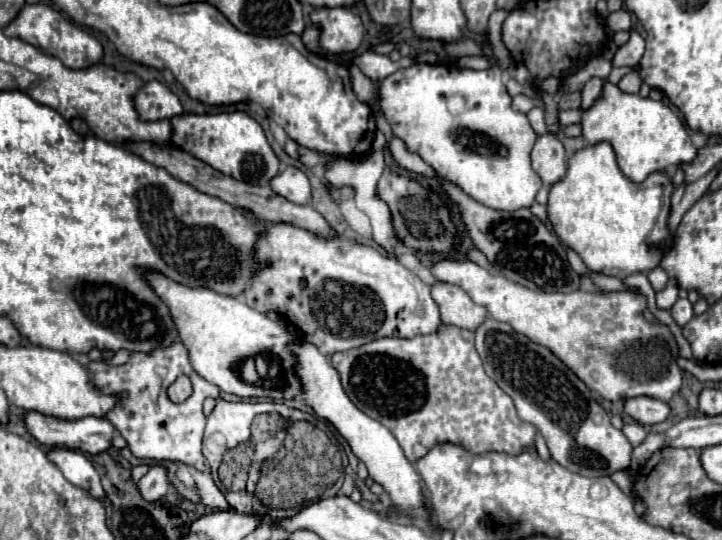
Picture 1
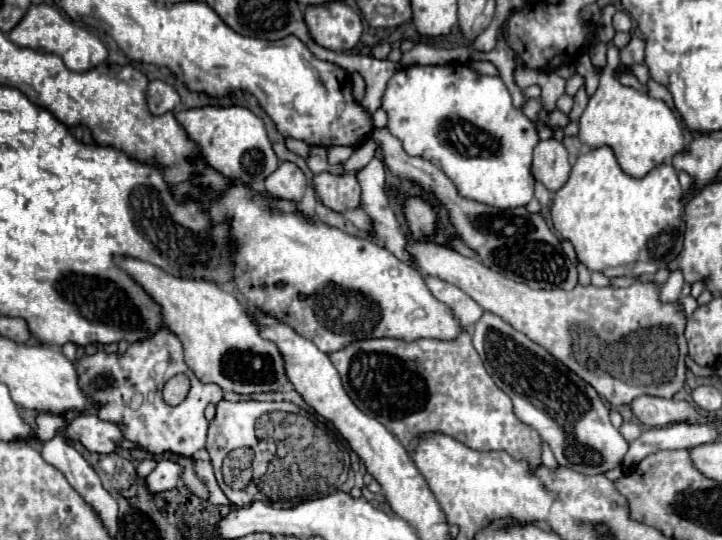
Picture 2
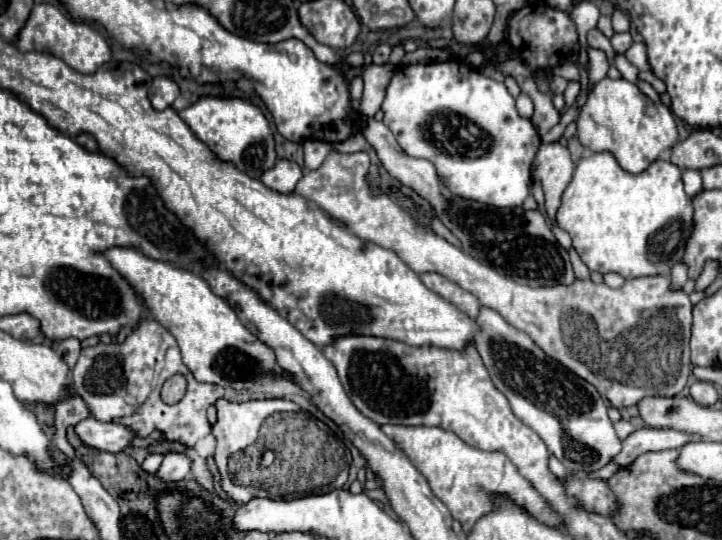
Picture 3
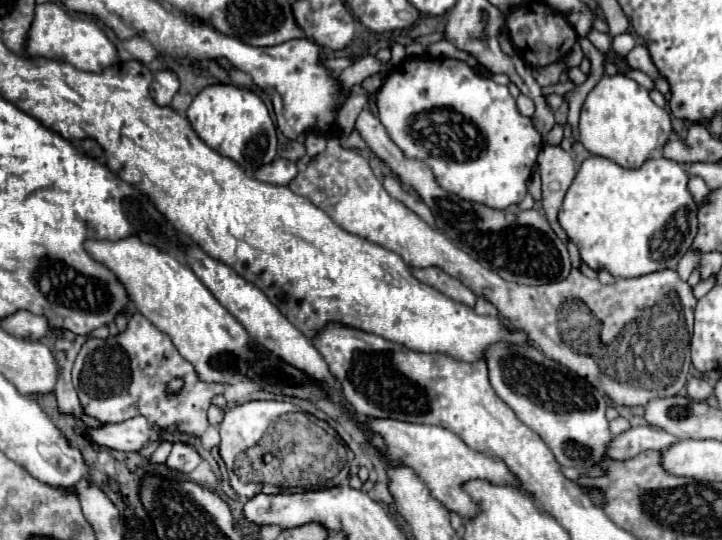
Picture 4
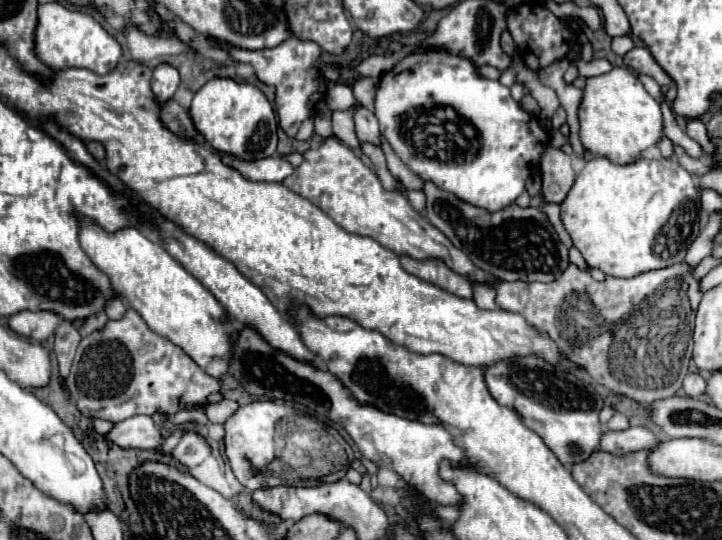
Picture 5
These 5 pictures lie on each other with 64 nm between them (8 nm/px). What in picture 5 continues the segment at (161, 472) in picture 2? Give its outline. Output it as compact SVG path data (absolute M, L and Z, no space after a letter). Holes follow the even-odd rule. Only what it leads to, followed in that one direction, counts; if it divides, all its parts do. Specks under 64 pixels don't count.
M188 432L180 444L174 448L174 458L180 464L186 464L186 468L194 468L198 466L206 456L210 456L212 448L206 442L204 436L200 436L198 432Z

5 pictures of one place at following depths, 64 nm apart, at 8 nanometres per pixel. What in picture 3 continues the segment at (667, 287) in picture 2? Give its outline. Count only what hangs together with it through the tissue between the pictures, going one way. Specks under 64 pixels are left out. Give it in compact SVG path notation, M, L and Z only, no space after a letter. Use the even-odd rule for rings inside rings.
M678 262L678 264L672 268L670 276L672 276L672 286L674 286L674 288L684 286L686 280L688 280L688 266L686 266L684 262Z

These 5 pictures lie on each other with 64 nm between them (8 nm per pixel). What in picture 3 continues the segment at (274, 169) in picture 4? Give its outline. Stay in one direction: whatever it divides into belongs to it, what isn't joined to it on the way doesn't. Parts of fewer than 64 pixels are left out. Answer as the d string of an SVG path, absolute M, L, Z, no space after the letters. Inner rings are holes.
M278 160L274 164L274 168L270 168L268 172L262 172L262 182L282 194L290 194L294 192L294 186L298 184L298 180L302 178L302 170L296 162L290 160Z

